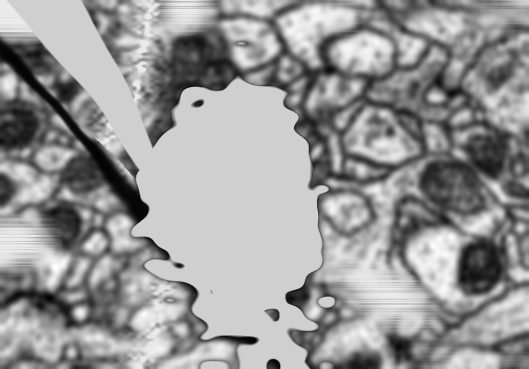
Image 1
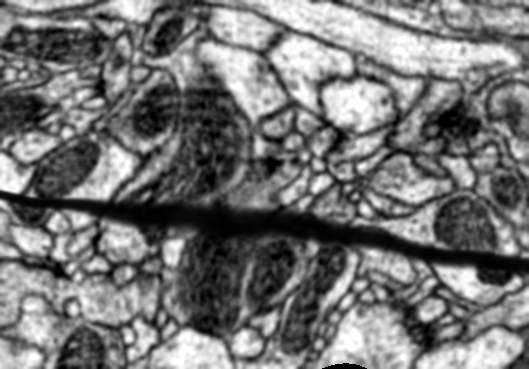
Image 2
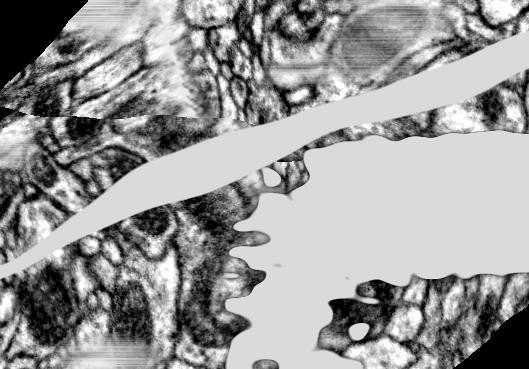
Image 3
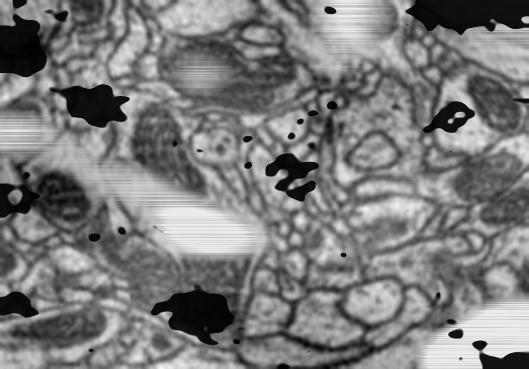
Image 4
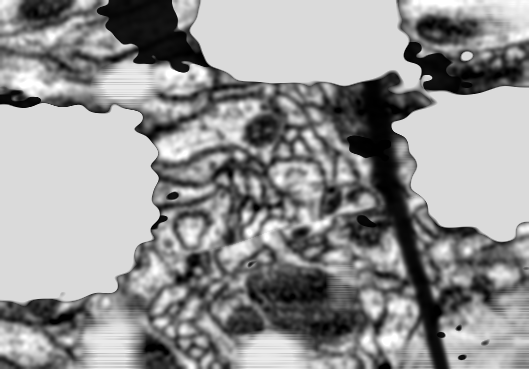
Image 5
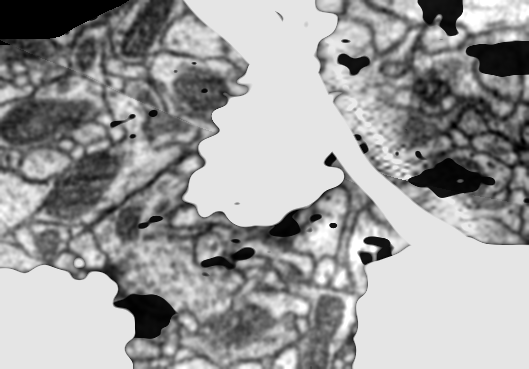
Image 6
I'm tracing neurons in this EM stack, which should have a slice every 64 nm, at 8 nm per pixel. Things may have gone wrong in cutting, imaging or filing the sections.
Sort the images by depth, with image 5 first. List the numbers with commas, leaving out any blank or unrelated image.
5, 4, 1, 2, 3, 6

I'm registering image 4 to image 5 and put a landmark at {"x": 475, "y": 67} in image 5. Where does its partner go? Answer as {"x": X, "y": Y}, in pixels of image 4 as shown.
{"x": 51, "y": 295}

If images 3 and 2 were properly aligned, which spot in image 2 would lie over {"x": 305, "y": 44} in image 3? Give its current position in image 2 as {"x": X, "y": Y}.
{"x": 417, "y": 185}

